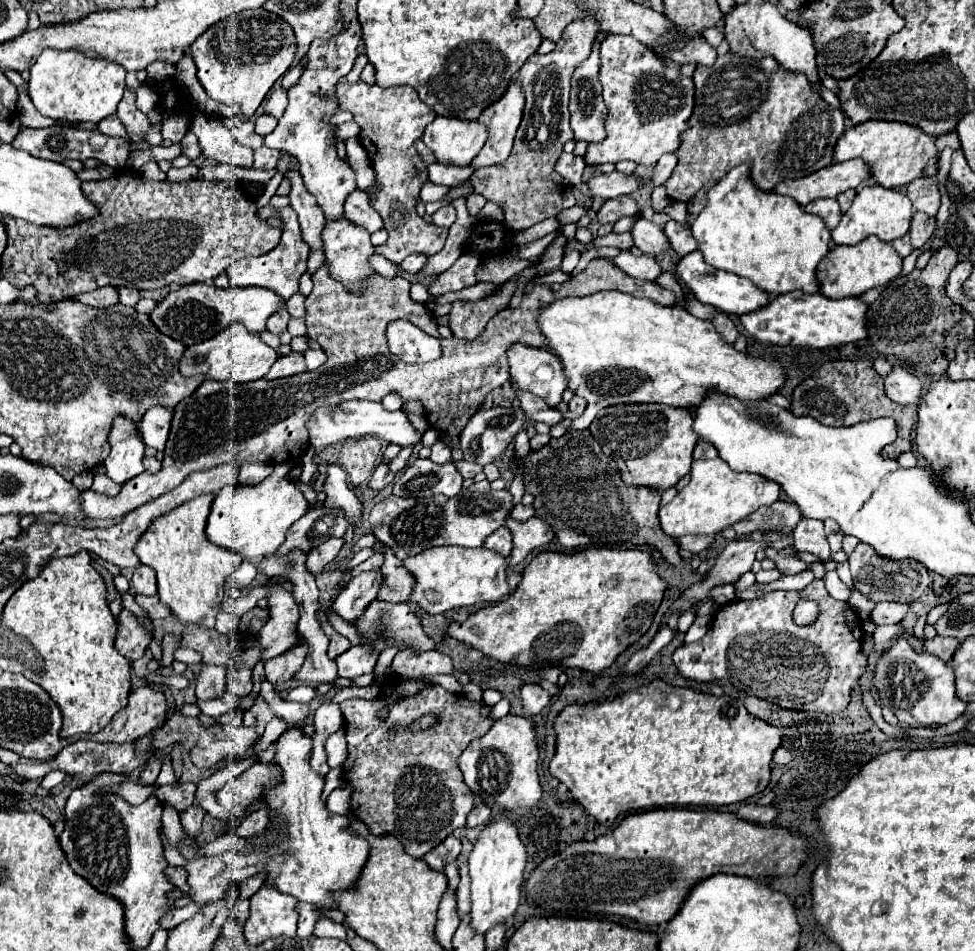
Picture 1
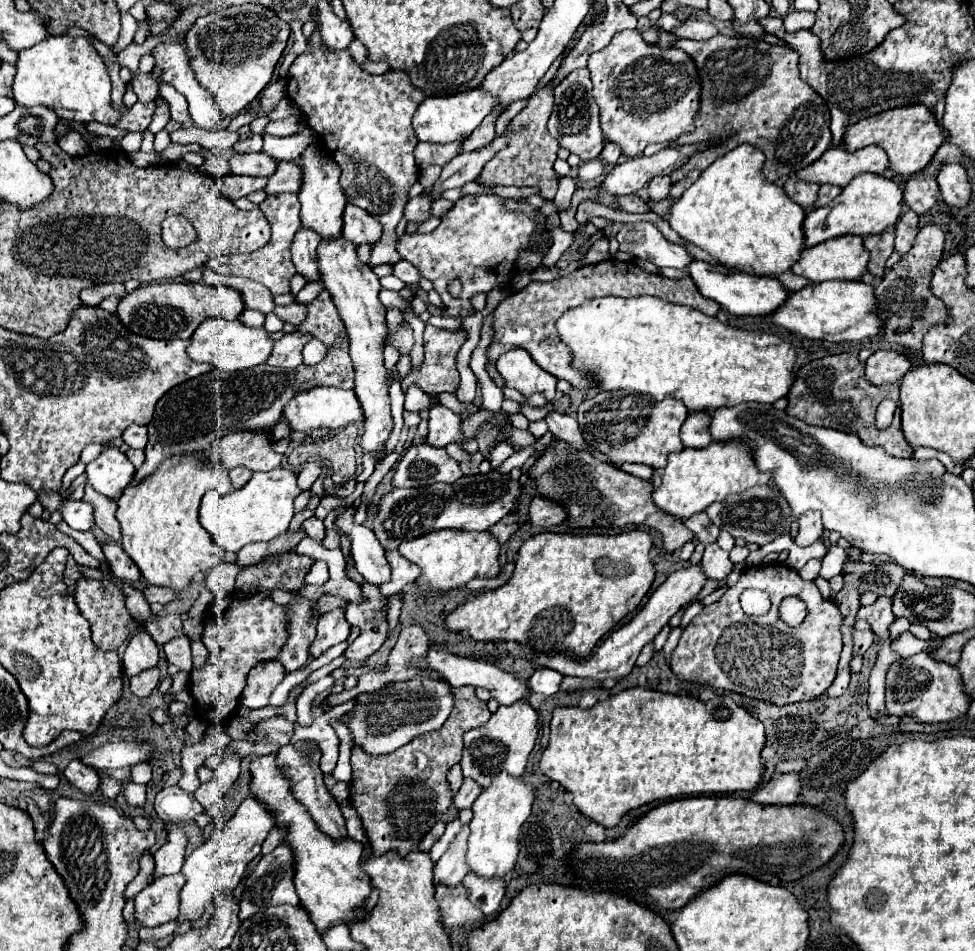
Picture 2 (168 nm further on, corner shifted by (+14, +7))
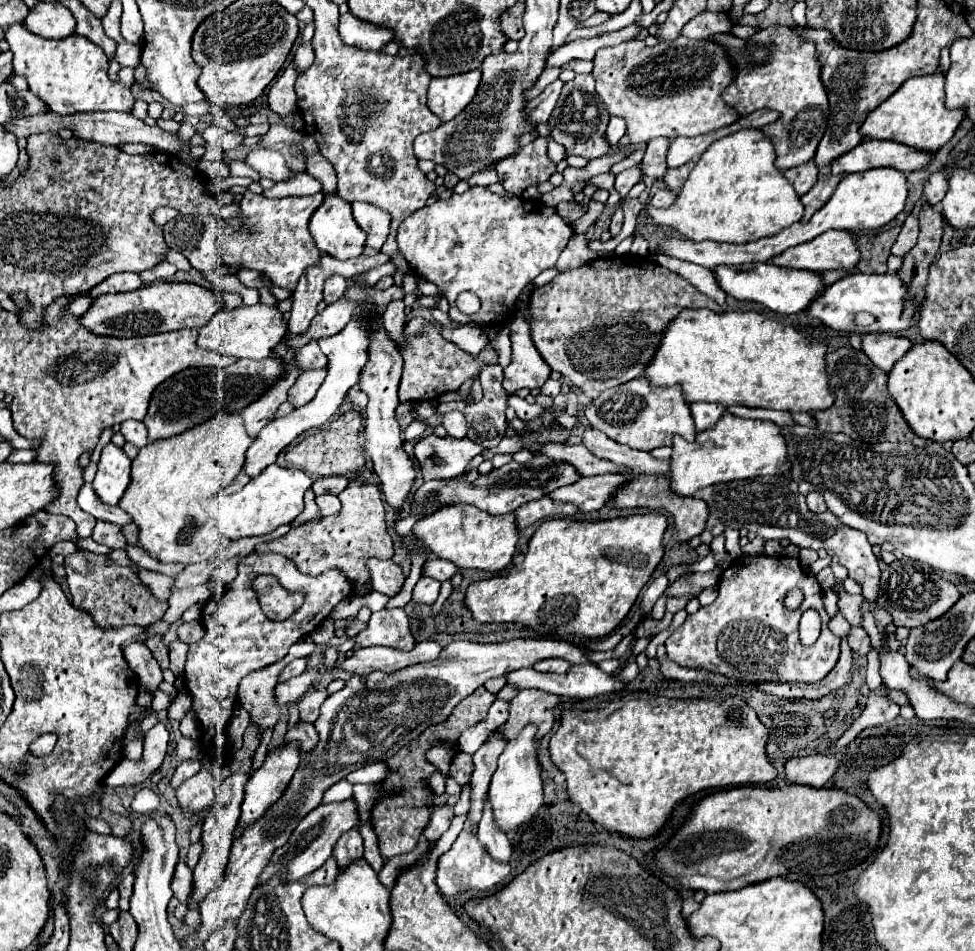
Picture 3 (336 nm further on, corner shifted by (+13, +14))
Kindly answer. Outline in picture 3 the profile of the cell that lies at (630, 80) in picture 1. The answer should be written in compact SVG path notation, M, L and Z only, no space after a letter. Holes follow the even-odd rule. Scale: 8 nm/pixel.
M679 37L677 41L657 43L655 47L647 47L643 41L627 41L615 47L599 49L593 63L595 63L593 77L597 81L597 93L607 105L609 115L617 115L627 121L627 137L631 145L643 145L655 137L667 137L667 139L675 139L681 135L695 137L731 125L739 119L739 113L733 107L725 105L725 101L721 99L725 87L735 79L737 69L729 59L725 47L715 41L709 39L697 41Z

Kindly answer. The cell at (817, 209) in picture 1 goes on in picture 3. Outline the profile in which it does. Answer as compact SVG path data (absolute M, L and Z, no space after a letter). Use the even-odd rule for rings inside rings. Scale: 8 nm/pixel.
M807 161L803 165L785 169L783 175L789 179L789 183L795 187L799 195L805 195L817 183L817 165L813 161Z

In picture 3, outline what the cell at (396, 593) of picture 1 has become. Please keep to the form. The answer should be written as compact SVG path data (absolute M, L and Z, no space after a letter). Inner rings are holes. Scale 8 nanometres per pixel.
M439 557L429 559L423 567L423 575L429 575L429 577L441 581L441 583L449 581L455 573L457 573L457 567L451 561L445 561L445 559L439 559Z

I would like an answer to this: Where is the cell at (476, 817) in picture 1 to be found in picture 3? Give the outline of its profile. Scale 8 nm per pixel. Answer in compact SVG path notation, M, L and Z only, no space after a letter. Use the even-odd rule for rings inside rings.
M457 751L451 761L451 777L463 787L469 783L471 775L473 775L473 755Z

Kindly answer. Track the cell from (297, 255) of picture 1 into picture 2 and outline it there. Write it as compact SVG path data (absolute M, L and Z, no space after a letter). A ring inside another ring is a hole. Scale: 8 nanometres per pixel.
M276 194L276 196L266 196L266 200L258 208L270 220L272 229L270 242L256 252L228 254L228 256L220 256L216 260L208 260L206 264L208 264L208 268L212 268L218 274L240 276L240 278L260 282L274 296L288 294L290 292L290 278L296 274L296 268L294 268L292 258L290 258L290 242L292 242L292 236L296 234L296 230L300 228L300 202L296 200L296 194Z

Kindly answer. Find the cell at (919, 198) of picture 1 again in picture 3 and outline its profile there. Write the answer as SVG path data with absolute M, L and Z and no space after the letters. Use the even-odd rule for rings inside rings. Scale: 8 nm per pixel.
M937 171L929 177L929 181L925 183L925 199L931 203L931 205L937 205L945 193L947 193L949 185L947 185L947 175L943 171Z

